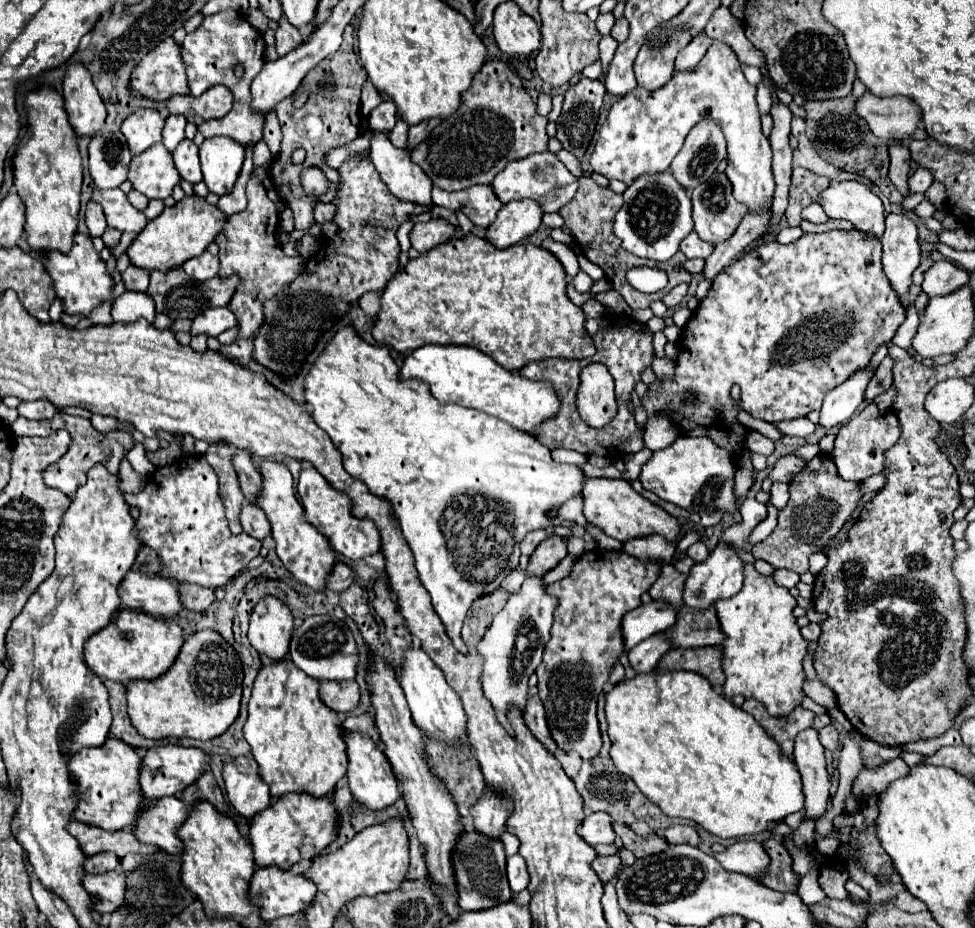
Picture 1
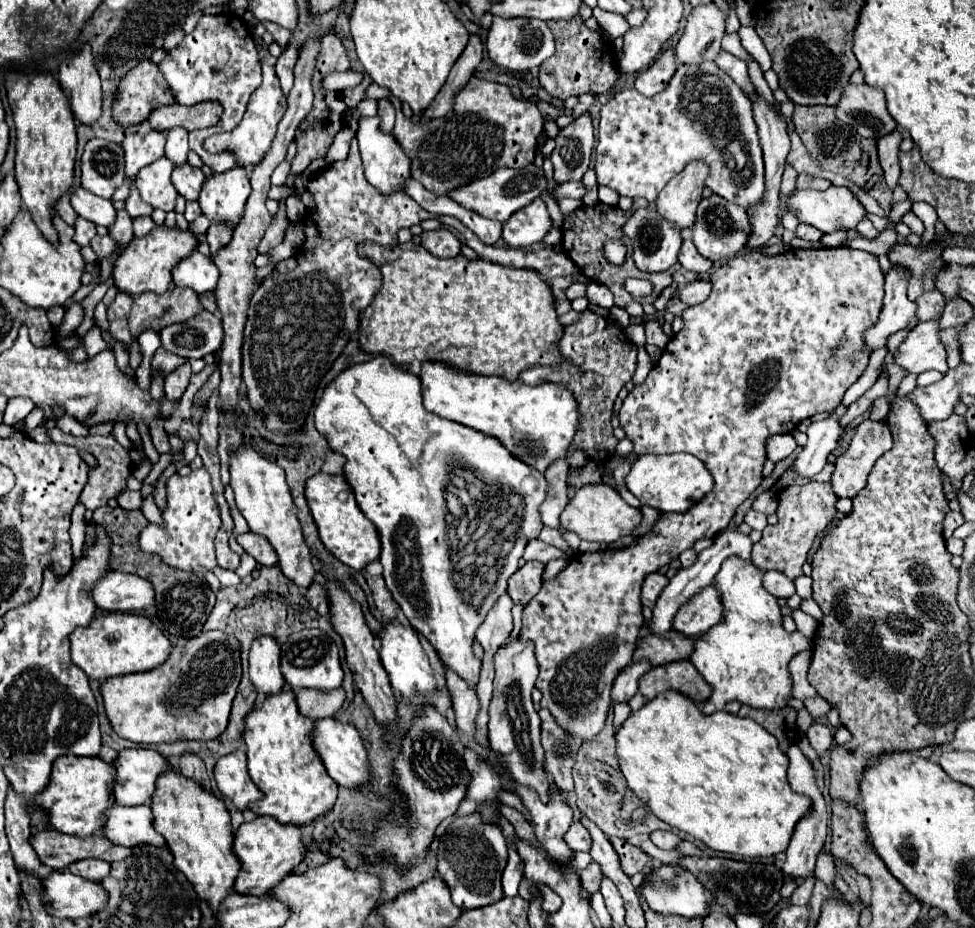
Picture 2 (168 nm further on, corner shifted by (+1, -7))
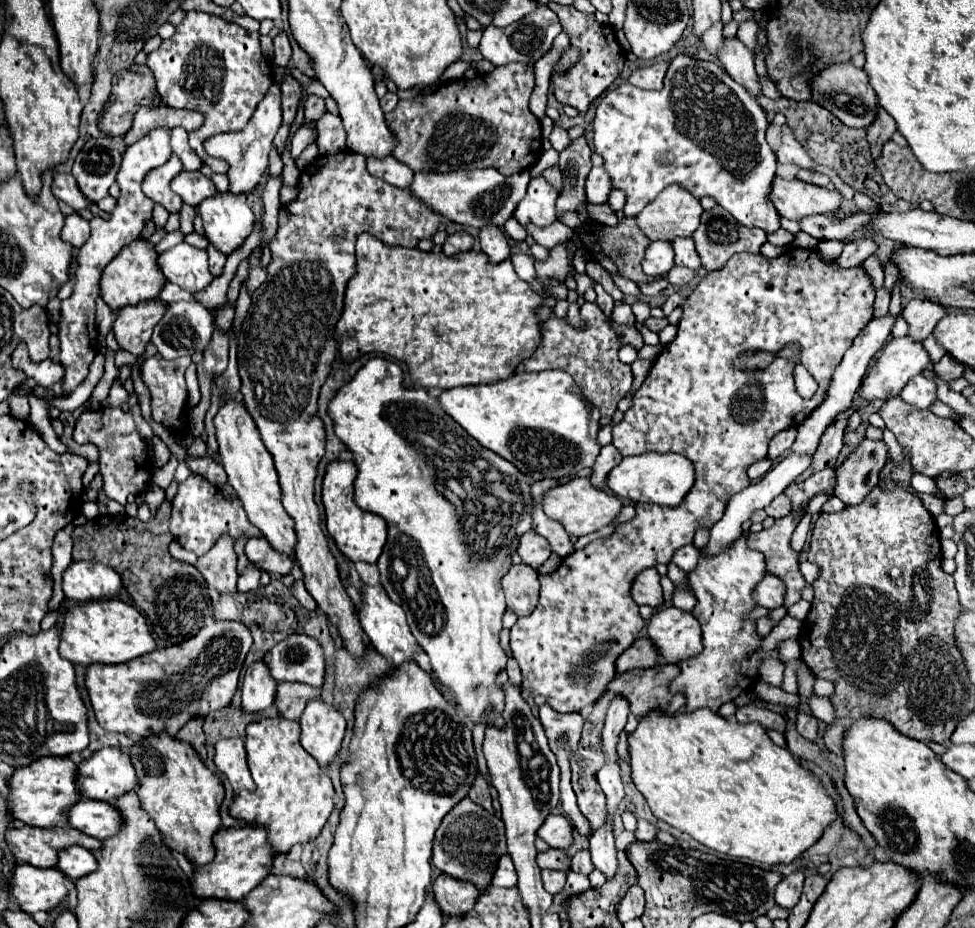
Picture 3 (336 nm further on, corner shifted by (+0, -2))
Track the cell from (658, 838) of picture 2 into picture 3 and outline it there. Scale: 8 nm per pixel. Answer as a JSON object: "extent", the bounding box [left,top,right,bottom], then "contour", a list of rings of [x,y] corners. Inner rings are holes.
{"extent":[635,820,657,842],"contour":[[[645,820],[637,822],[637,830],[635,830],[637,840],[645,840],[645,842],[655,842],[657,840],[657,828]]]}

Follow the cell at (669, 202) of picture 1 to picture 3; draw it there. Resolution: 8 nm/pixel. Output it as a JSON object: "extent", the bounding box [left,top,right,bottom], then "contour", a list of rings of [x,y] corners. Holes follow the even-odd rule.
{"extent":[643,240,673,276],"contour":[[[651,240],[645,258],[643,258],[643,272],[647,276],[661,276],[673,268],[673,246],[669,240]]]}

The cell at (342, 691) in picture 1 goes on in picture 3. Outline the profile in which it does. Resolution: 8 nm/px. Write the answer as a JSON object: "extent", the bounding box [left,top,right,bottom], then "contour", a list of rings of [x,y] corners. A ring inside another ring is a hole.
{"extent":[275,682,321,720],"contour":[[[279,682],[275,704],[281,716],[289,720],[299,720],[301,712],[305,710],[305,704],[309,700],[319,700],[319,698],[321,698],[319,686],[309,686],[301,682]]]}

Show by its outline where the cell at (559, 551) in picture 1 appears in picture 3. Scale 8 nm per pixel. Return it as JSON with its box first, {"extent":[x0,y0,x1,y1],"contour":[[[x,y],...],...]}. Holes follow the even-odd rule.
{"extent":[501,564,539,616],"contour":[[[515,564],[501,578],[501,586],[507,596],[507,610],[517,616],[531,614],[539,598],[539,574],[527,564]]]}

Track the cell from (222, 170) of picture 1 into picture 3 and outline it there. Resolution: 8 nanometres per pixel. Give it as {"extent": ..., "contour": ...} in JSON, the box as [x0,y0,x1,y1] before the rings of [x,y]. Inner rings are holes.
{"extent":[199,192,253,252],"contour":[[[215,192],[199,204],[207,240],[221,252],[237,250],[253,230],[253,212],[245,202],[245,194]]]}

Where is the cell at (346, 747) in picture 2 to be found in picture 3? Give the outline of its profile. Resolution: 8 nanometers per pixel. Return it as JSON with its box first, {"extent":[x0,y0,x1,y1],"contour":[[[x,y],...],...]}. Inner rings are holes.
{"extent":[301,700,347,768],"contour":[[[313,700],[307,704],[301,720],[301,746],[327,768],[339,754],[347,722],[341,712],[323,700]]]}

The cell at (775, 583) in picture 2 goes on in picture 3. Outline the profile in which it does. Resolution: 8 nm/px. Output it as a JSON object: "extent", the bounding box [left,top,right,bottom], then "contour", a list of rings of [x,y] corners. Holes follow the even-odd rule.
{"extent":[753,574,785,608],"contour":[[[767,574],[755,588],[753,596],[757,598],[757,604],[763,606],[763,608],[779,608],[785,600],[785,584],[779,576],[773,576],[773,574]]]}

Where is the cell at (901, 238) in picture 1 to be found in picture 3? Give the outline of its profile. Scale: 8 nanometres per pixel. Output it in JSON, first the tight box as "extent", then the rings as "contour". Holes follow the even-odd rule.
{"extent":[791,314,897,452],"contour":[[[885,314],[885,316],[881,316],[881,318],[873,318],[873,320],[865,326],[865,330],[861,330],[861,334],[853,340],[853,346],[845,352],[843,362],[837,366],[837,370],[835,370],[835,374],[833,374],[833,378],[831,378],[831,386],[829,386],[825,400],[809,414],[809,418],[807,418],[805,422],[801,422],[801,424],[797,426],[799,434],[797,434],[795,444],[791,446],[793,452],[813,452],[815,446],[817,446],[819,436],[825,432],[825,428],[831,424],[831,420],[834,420],[839,412],[843,412],[843,410],[847,410],[847,408],[851,406],[853,396],[855,396],[857,388],[861,386],[861,380],[863,380],[865,372],[867,372],[869,362],[871,362],[871,360],[875,358],[875,354],[883,348],[883,344],[885,344],[885,340],[889,338],[891,328],[893,328],[895,322],[897,322],[897,316],[891,316],[891,314]]]}

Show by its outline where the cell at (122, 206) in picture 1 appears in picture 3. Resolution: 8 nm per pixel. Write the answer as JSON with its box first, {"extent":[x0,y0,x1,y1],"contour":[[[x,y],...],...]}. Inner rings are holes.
{"extent":[53,174,93,212],"contour":[[[55,174],[53,194],[59,200],[63,200],[65,204],[69,204],[75,212],[91,210],[91,206],[93,206],[93,202],[79,190],[77,180],[73,178],[73,174]]]}

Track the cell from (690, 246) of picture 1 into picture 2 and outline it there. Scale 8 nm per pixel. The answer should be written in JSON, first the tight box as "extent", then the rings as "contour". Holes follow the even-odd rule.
{"extent":[678,229,712,273],"contour":[[[684,229],[684,231],[682,231],[682,247],[680,247],[680,253],[678,253],[678,261],[680,261],[680,265],[682,265],[684,269],[688,269],[688,271],[706,273],[706,271],[712,269],[712,261],[704,259],[704,257],[696,251],[696,247],[694,247],[694,243],[692,243],[692,233],[690,233],[690,229]]]}

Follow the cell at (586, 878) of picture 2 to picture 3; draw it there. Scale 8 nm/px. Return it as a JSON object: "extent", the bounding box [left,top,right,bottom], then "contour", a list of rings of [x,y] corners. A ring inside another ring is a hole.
{"extent":[571,850,593,876],"contour":[[[581,850],[581,852],[577,852],[573,856],[571,870],[573,872],[579,872],[579,874],[585,874],[585,876],[589,876],[593,872],[593,864],[591,864],[591,858],[589,858],[589,852],[587,850]]]}

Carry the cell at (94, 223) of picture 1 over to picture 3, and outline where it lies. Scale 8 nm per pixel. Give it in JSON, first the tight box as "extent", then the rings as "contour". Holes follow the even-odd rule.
{"extent":[61,212,91,248],"contour":[[[77,212],[69,214],[65,218],[65,226],[61,230],[61,238],[67,240],[69,244],[73,244],[75,248],[81,248],[85,244],[85,240],[89,238],[91,230],[89,230],[89,222],[85,218],[81,218]]]}

